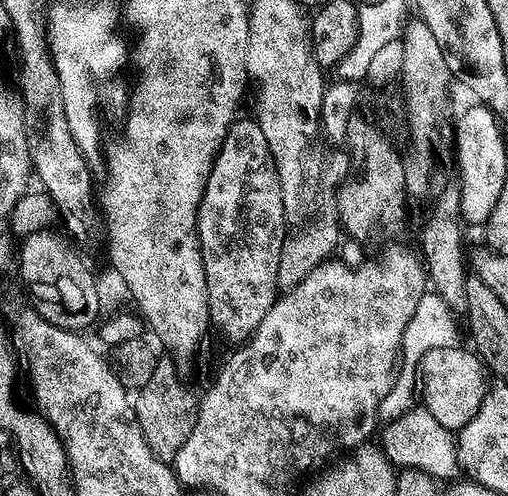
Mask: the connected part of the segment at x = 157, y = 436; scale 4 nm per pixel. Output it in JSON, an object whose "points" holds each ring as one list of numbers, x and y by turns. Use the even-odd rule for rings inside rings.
{"points":[[158,359,154,363,149,377,136,389,137,396,135,392,131,407,151,454,155,454,163,461,173,462,180,447,191,434,192,427,195,426,199,400,177,381,179,374,174,363,170,359,164,359]]}

